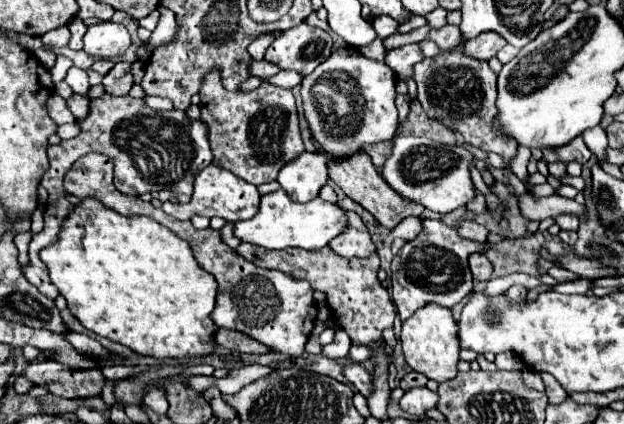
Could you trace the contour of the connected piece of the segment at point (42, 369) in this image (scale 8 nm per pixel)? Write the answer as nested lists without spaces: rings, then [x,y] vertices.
[[[55,360],[33,362],[27,366],[23,376],[63,398],[99,396],[105,382],[101,370],[95,366],[91,370],[71,370],[71,366],[63,366]]]

